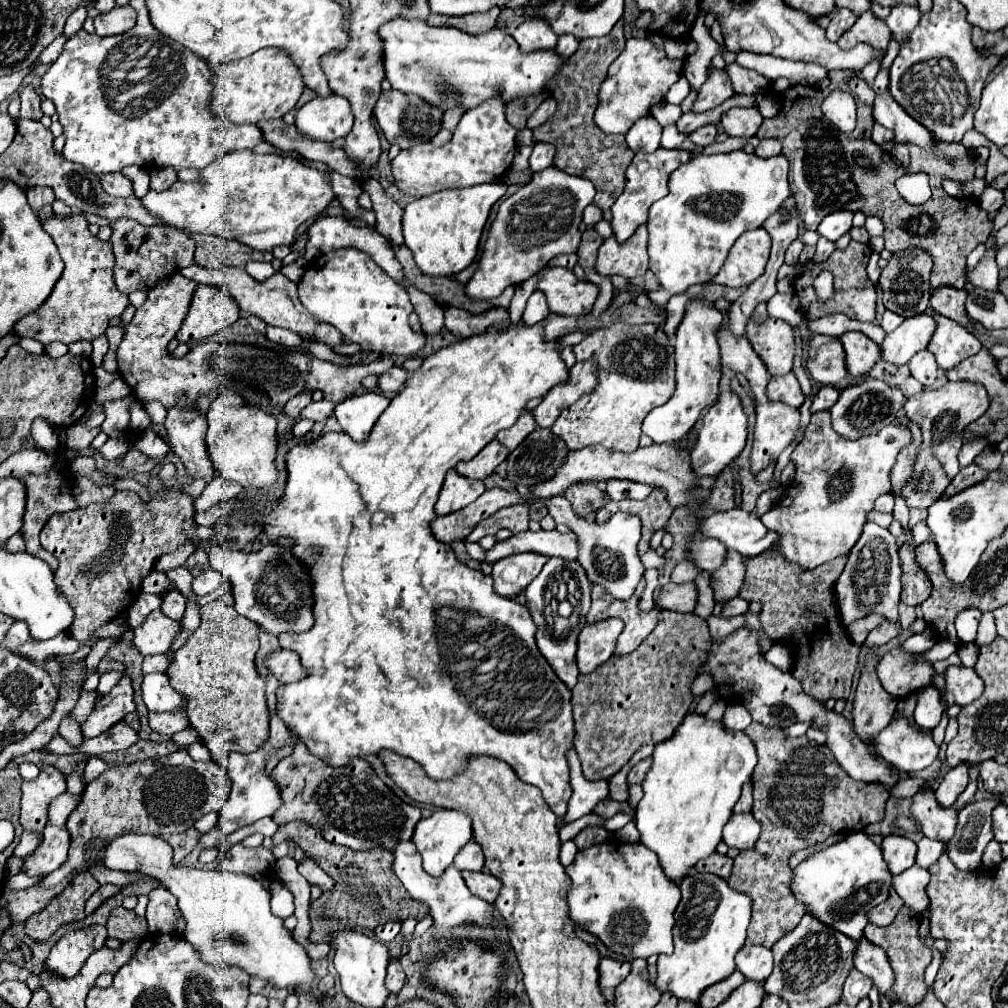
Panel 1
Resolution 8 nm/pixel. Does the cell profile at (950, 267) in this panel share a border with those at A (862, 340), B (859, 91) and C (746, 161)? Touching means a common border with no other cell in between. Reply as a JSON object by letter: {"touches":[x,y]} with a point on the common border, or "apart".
{"A":"apart","B":{"touches":[848,82]},"C":{"touches":[788,173]}}

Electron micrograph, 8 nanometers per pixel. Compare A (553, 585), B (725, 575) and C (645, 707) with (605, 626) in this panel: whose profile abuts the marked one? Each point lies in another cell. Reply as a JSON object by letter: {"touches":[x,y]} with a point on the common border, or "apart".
{"A":{"touches":[577,647]},"B":"apart","C":{"touches":[597,666]}}

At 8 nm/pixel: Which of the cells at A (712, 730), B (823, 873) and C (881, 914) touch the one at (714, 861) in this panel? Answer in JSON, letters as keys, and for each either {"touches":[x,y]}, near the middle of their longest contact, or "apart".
{"A":{"touches":[705,858]},"B":"apart","C":"apart"}

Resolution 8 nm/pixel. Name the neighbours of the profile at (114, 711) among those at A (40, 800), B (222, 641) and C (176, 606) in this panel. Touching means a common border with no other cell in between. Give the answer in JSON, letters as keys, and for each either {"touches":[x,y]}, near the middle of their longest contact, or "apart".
{"A":"apart","B":"apart","C":"apart"}

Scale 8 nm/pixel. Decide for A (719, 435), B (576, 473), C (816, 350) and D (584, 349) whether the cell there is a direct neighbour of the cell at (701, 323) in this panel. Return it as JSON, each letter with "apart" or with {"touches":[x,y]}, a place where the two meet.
{"A":{"touches":[709,405]},"B":{"touches":[665,442]},"C":"apart","D":{"touches":[672,393]}}

